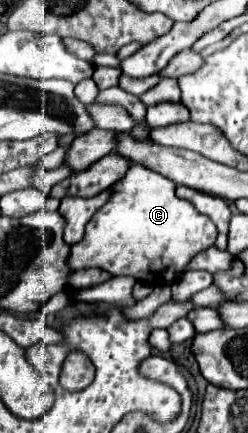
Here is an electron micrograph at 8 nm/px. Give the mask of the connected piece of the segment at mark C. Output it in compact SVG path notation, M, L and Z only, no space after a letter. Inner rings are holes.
M139 164L129 166L125 176L111 186L109 200L93 214L93 218L85 226L85 236L81 242L71 246L71 268L103 268L113 276L131 276L149 286L171 286L181 278L187 264L203 250L211 248L217 238L215 224L199 214L191 202L183 202L175 196L175 184Z

